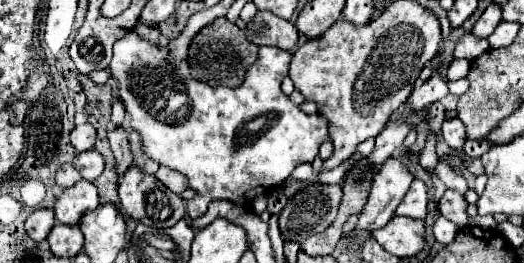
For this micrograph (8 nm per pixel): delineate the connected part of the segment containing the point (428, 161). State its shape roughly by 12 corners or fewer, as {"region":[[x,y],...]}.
{"region":[[430,134],[422,156],[420,166],[432,170],[438,162],[434,150],[434,134]]}

